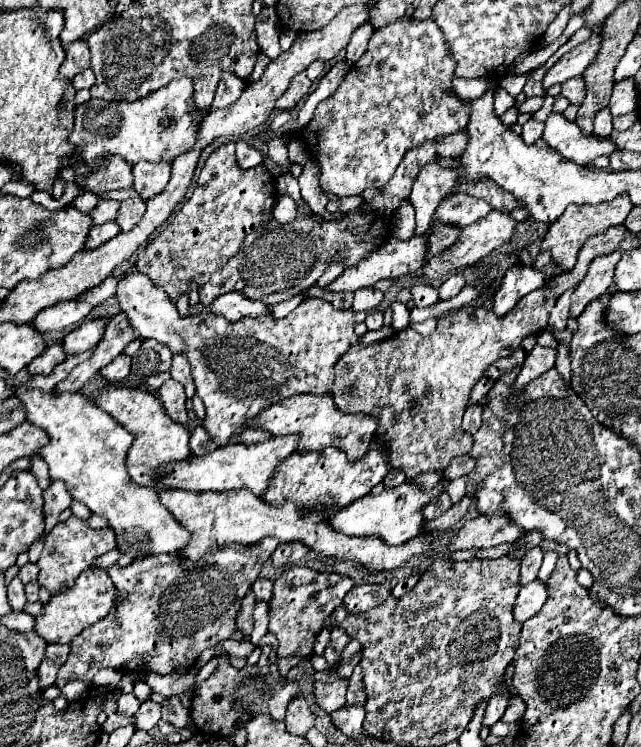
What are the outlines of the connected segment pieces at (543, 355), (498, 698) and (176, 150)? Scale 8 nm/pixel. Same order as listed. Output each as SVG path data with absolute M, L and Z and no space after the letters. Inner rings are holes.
M539 346L533 348L533 352L525 358L523 368L513 384L513 390L521 390L525 384L529 384L533 378L541 376L543 372L551 370L555 366L555 356L557 356L557 348L549 348L549 346Z
M495 694L491 700L489 700L489 706L487 706L487 716L483 720L483 726L493 726L505 712L505 708L509 706L507 702L507 694Z
M185 76L135 102L105 102L91 98L87 104L77 106L75 110L71 142L75 150L83 154L83 162L89 168L99 166L105 154L121 156L131 166L139 160L173 162L177 156L189 152L195 146L203 122L201 114L193 114L197 108L193 104L193 94L193 80ZM165 118L171 120L169 126L163 126Z

